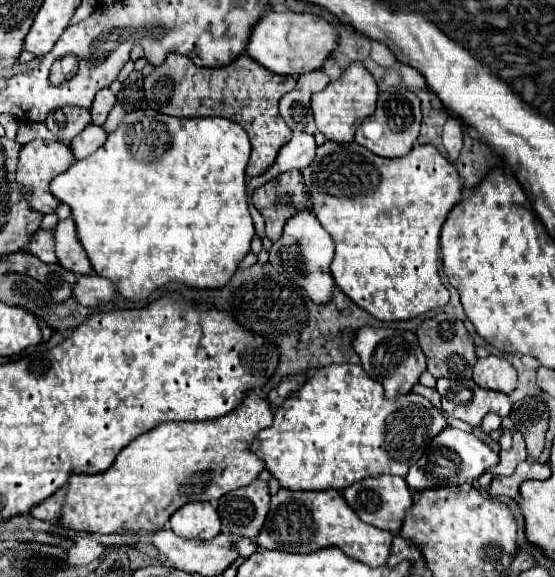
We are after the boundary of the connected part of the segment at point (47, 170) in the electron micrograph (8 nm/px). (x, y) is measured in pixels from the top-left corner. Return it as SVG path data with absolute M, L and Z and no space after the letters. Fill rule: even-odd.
M30 141L20 151L18 161L18 185L22 189L30 189L32 197L30 207L40 213L54 213L60 201L50 193L48 185L54 177L54 169L68 169L74 163L74 153L70 153L70 145L62 141Z

